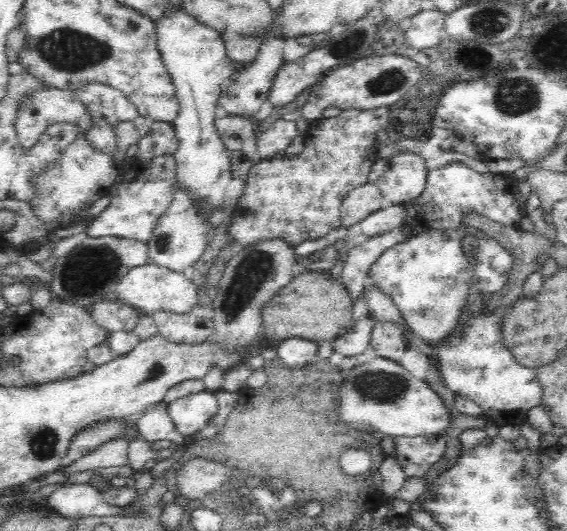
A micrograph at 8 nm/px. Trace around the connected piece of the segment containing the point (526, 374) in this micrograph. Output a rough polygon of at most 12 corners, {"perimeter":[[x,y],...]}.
{"perimeter":[[471,289],[456,333],[433,347],[445,386],[500,428],[541,403],[505,347],[502,313]]}

